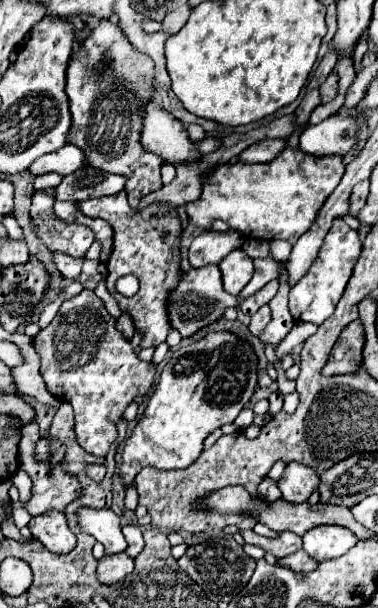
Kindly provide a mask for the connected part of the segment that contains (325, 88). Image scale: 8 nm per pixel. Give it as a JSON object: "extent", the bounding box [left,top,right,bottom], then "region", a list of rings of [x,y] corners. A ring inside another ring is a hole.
{"extent":[321,70,339,102],"region":[[[333,70],[321,86],[321,100],[331,102],[337,96],[337,92],[339,92],[339,74]]]}

